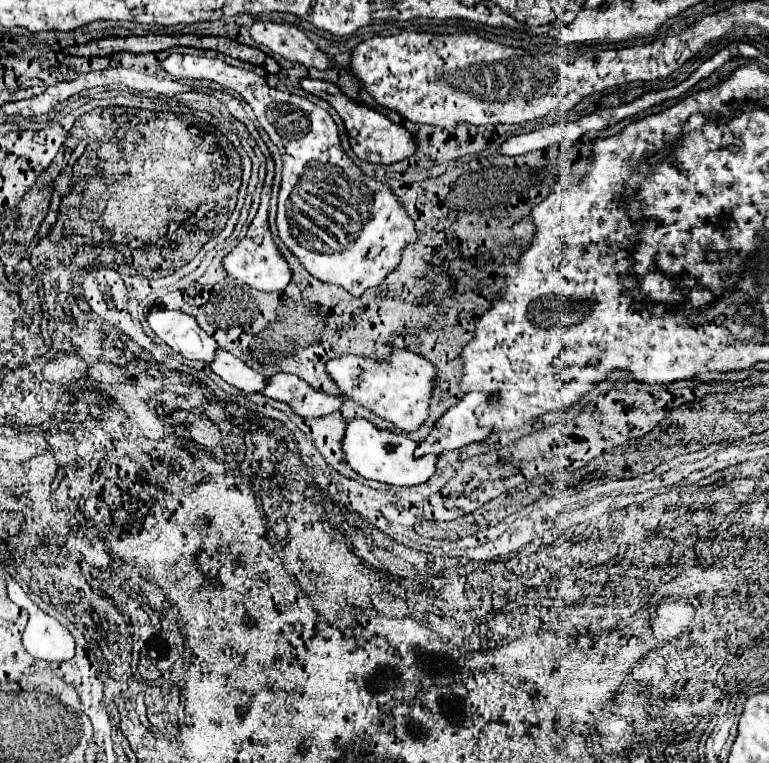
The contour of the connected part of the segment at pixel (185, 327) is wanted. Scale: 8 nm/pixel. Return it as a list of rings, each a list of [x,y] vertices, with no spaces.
[[[156,311],[148,315],[148,327],[176,353],[190,361],[212,361],[218,349],[216,341],[208,337],[194,317],[182,311]]]

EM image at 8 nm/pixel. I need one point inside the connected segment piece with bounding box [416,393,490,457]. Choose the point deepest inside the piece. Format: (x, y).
(457, 427)

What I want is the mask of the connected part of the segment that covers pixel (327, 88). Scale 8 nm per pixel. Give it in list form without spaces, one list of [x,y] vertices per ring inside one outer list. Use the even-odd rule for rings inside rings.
[[[300,79],[300,87],[302,87],[306,93],[312,93],[312,95],[316,95],[316,97],[328,101],[328,103],[336,109],[336,113],[338,113],[340,119],[344,121],[350,147],[352,147],[352,151],[354,151],[362,161],[380,163],[380,165],[390,165],[390,163],[396,163],[396,161],[406,159],[408,155],[412,155],[412,153],[416,151],[414,137],[412,137],[404,127],[394,125],[388,117],[384,117],[382,113],[378,113],[378,111],[374,111],[374,109],[368,109],[368,107],[364,107],[364,105],[358,105],[358,103],[350,101],[336,85],[326,83],[326,81]]]

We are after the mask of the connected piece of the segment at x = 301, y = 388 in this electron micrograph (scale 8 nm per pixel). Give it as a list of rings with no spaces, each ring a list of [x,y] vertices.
[[[276,373],[268,377],[268,383],[260,393],[268,399],[288,403],[290,409],[304,419],[326,417],[338,411],[338,407],[342,405],[338,397],[314,391],[308,383],[290,373]]]

